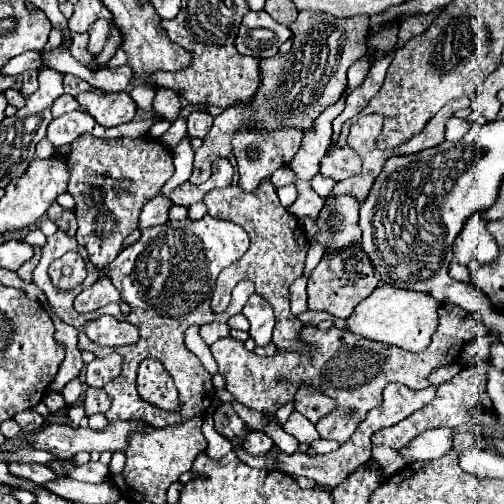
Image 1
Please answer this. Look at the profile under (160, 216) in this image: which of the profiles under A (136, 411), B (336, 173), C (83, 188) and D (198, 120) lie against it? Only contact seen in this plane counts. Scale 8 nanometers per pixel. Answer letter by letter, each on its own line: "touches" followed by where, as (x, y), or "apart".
A: touches (155, 225)
B: apart
C: touches (142, 207)
D: apart

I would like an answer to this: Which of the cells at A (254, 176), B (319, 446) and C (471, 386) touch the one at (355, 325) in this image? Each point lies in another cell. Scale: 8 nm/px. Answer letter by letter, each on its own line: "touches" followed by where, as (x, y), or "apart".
A: apart
B: apart
C: apart

